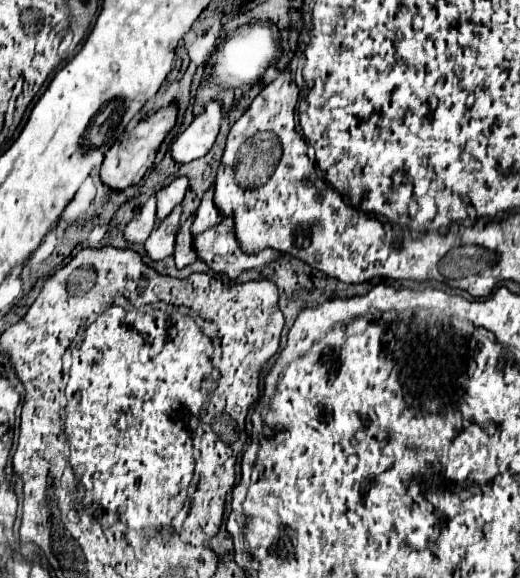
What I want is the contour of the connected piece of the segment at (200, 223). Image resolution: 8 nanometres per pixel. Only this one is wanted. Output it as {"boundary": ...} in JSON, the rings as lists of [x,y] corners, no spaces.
{"boundary":[[[207,190],[201,204],[199,204],[199,210],[195,212],[195,218],[193,218],[193,224],[191,224],[191,234],[197,236],[197,234],[203,234],[205,230],[217,226],[221,222],[221,214],[217,212],[215,204],[213,204],[213,190]]]}

